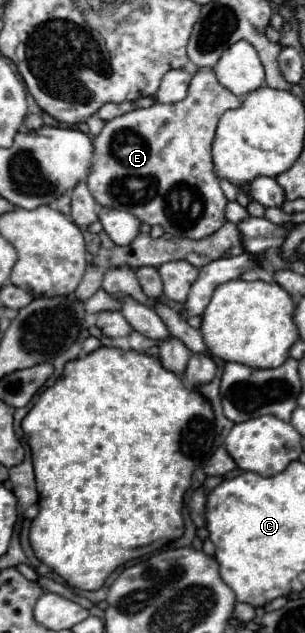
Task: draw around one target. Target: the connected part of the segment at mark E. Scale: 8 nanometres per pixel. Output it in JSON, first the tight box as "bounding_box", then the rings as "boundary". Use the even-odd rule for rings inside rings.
{"bounding_box":[87,70,241,238],"boundary":[[[197,70],[189,82],[187,98],[177,104],[153,104],[149,108],[133,110],[123,116],[109,120],[101,134],[93,138],[95,154],[91,164],[91,174],[87,176],[87,186],[93,198],[101,206],[121,208],[135,214],[141,222],[161,224],[165,232],[181,238],[205,238],[217,232],[225,224],[225,204],[227,198],[219,186],[219,178],[213,172],[211,142],[215,138],[215,128],[219,118],[241,104],[241,98],[223,88],[213,70]]]}

